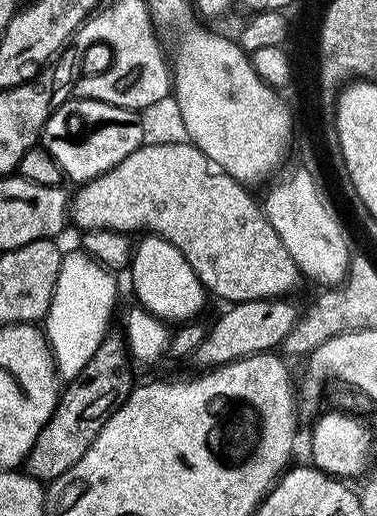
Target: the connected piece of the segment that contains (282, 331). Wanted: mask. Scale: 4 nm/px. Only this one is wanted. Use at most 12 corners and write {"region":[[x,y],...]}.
{"region":[[289,300],[234,305],[197,350],[216,368],[280,349],[299,311]]}

